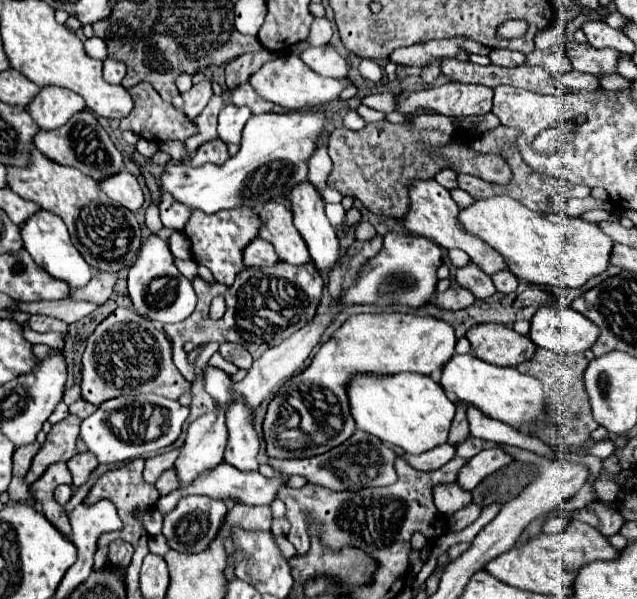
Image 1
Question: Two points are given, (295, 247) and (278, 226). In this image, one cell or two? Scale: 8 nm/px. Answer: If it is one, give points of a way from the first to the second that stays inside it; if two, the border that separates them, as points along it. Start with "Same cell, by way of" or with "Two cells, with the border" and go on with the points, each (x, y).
Same cell, by way of (286, 235)

